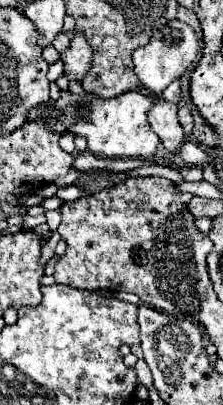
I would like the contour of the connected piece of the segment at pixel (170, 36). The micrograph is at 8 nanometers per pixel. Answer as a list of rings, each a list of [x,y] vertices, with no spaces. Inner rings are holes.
[[[173,19],[171,23],[167,23],[167,27],[163,27],[161,31],[157,31],[157,33],[151,37],[151,41],[149,41],[147,45],[139,47],[139,49],[133,53],[133,73],[137,75],[139,85],[141,85],[143,89],[155,93],[155,95],[161,95],[161,93],[169,87],[171,81],[179,79],[181,73],[183,73],[193,61],[197,61],[199,47],[201,47],[201,43],[199,43],[199,39],[195,37],[195,31],[193,31],[189,25],[185,25],[185,23],[177,21],[177,19]]]

